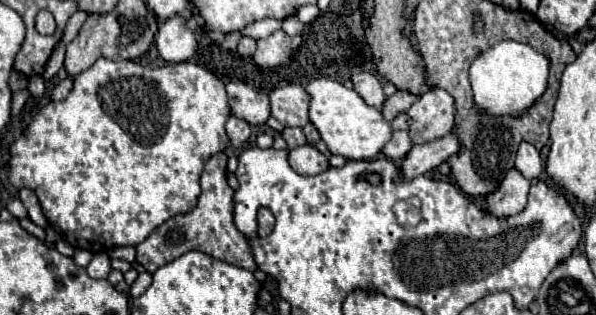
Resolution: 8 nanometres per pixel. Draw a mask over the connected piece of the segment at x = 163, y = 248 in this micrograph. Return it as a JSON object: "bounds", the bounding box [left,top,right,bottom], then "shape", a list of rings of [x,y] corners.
{"bounds":[137,153,257,273],"shape":[[[215,153],[205,163],[205,169],[201,173],[201,197],[199,197],[197,207],[191,213],[171,217],[169,221],[159,225],[143,243],[137,245],[137,261],[149,273],[153,273],[161,265],[181,257],[183,253],[187,253],[191,249],[205,251],[215,259],[227,261],[231,265],[237,265],[237,267],[243,267],[249,271],[257,269],[257,265],[253,261],[249,239],[233,223],[233,189],[227,183],[225,167],[227,167],[227,155]]]}

